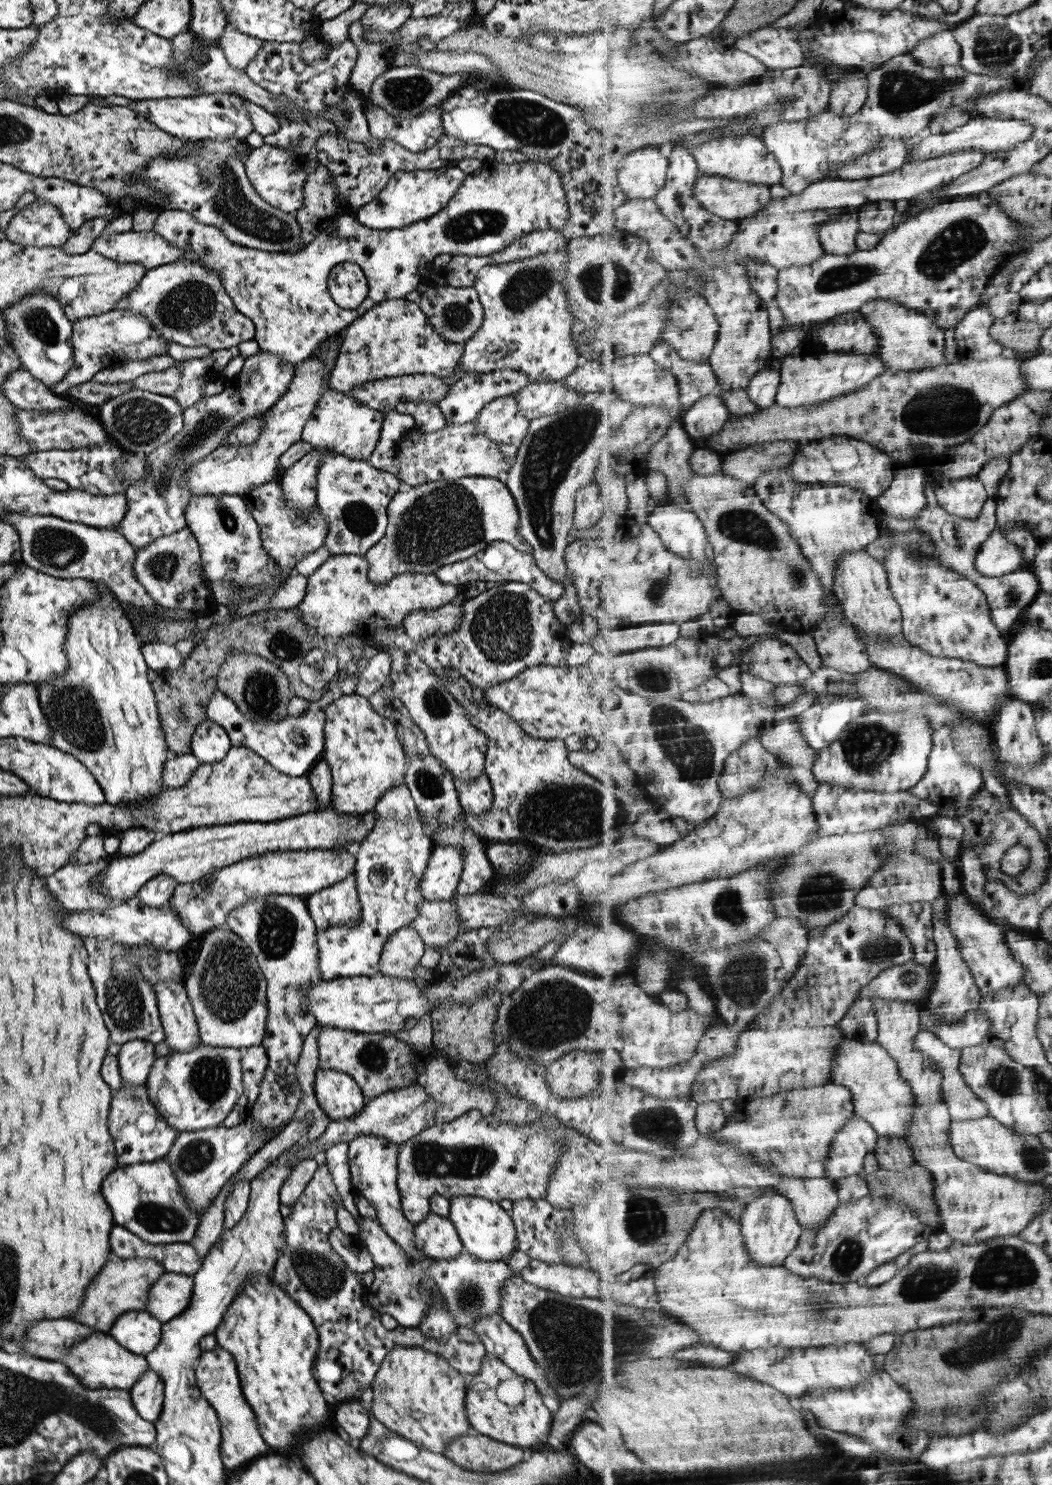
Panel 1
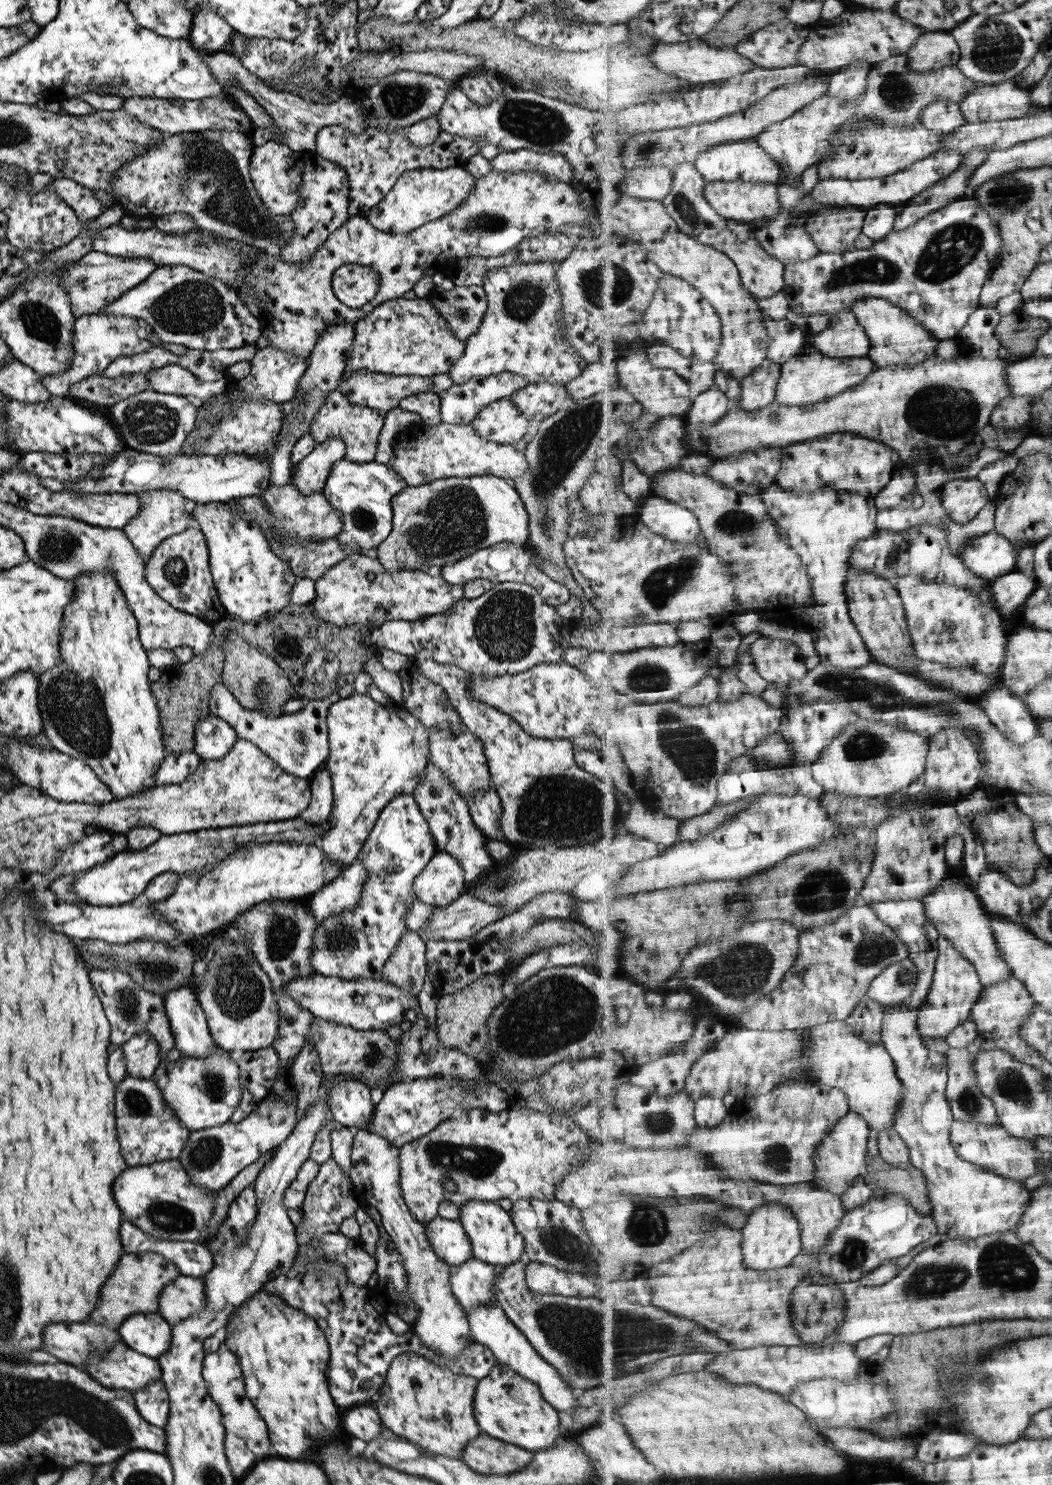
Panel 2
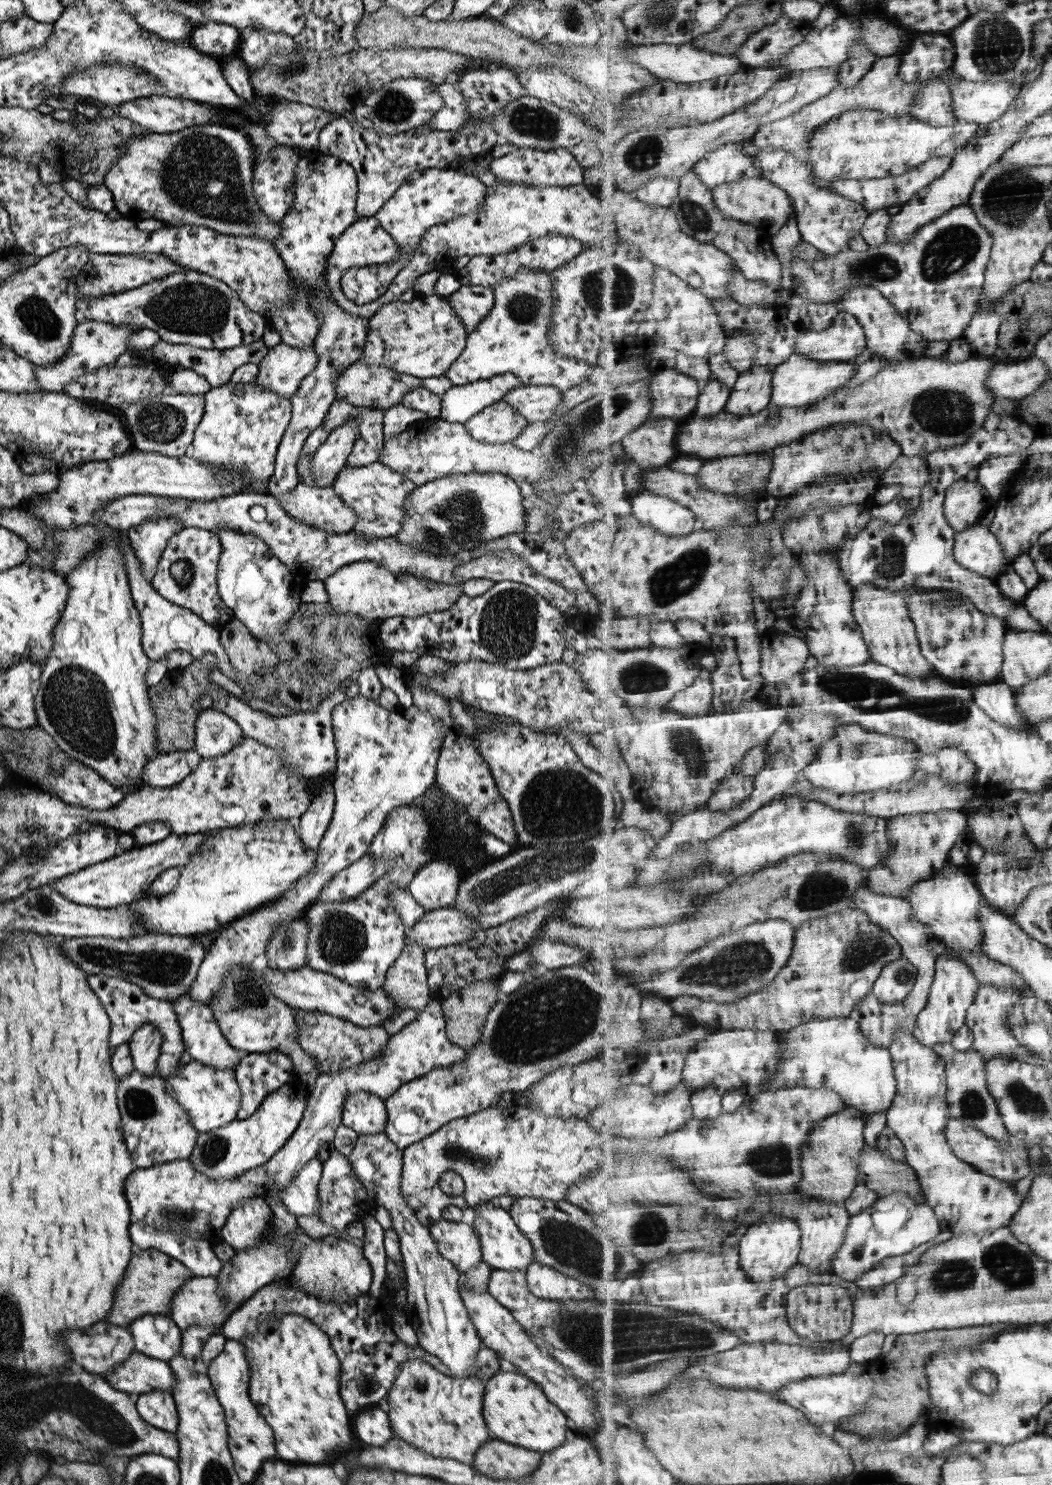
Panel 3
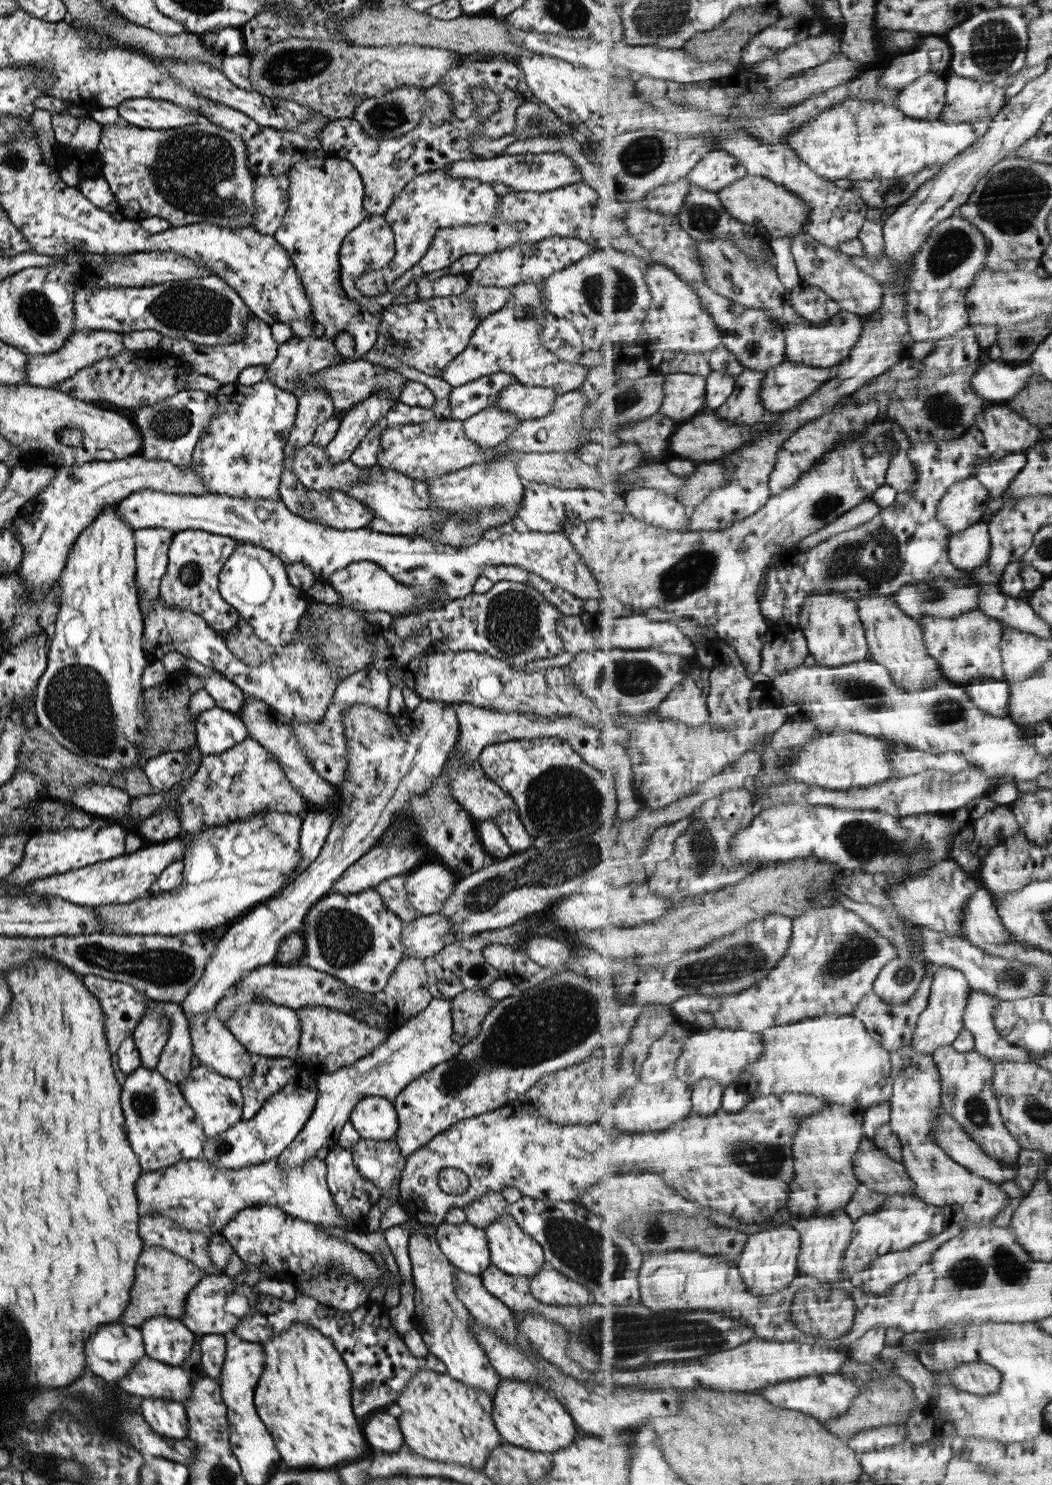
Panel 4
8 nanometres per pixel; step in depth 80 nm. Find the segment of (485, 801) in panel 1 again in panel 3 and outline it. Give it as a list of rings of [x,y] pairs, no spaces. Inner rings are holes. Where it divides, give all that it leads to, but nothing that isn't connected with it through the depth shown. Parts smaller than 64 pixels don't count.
[[[497,799],[487,805],[476,816],[476,821],[481,826],[481,830],[486,830],[489,834],[495,835],[495,838],[502,840],[514,849],[519,848],[513,830],[511,813],[505,801]]]

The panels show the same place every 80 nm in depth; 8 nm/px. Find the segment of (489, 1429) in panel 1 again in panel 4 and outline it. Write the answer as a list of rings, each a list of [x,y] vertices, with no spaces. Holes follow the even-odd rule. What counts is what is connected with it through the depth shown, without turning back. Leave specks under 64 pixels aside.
[[[501,1378],[490,1399],[493,1427],[504,1443],[548,1455],[567,1448],[580,1435],[565,1407],[537,1383]]]

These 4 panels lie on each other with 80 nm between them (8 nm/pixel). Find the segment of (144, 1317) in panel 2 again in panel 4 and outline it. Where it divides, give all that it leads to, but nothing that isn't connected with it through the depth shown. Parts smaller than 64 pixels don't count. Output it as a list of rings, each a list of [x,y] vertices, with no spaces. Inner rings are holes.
[[[151,1317],[138,1326],[144,1354],[153,1360],[178,1366],[186,1360],[194,1341],[194,1333],[179,1319]]]

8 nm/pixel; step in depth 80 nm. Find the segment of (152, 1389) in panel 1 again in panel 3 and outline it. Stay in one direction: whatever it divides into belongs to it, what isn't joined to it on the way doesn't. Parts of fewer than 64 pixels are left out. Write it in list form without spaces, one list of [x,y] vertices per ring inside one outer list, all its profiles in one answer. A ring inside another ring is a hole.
[[[152,1390],[138,1395],[134,1403],[137,1414],[150,1426],[175,1434],[176,1410],[169,1391]]]

